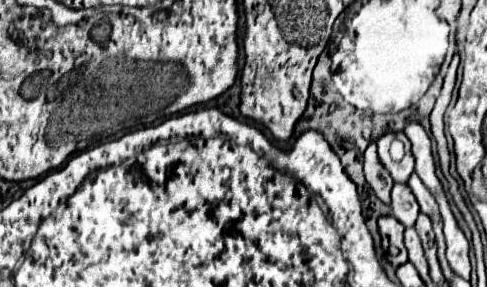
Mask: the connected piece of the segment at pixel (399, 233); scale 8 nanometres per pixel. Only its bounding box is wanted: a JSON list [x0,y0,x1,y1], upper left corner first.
[379,214,405,252]

